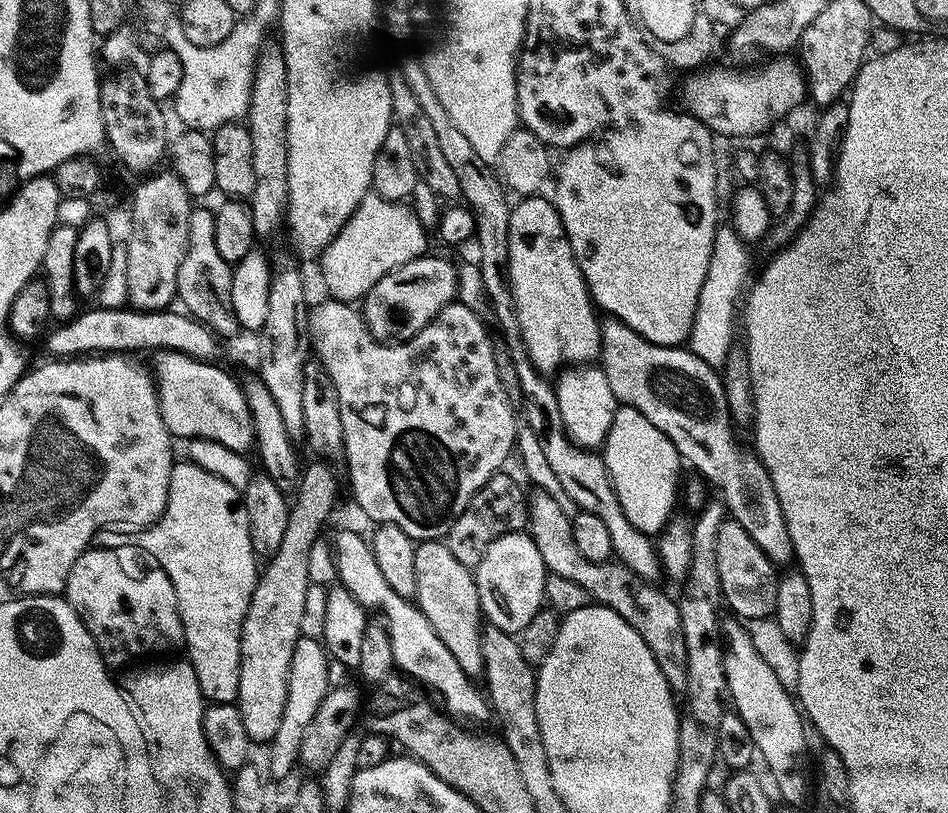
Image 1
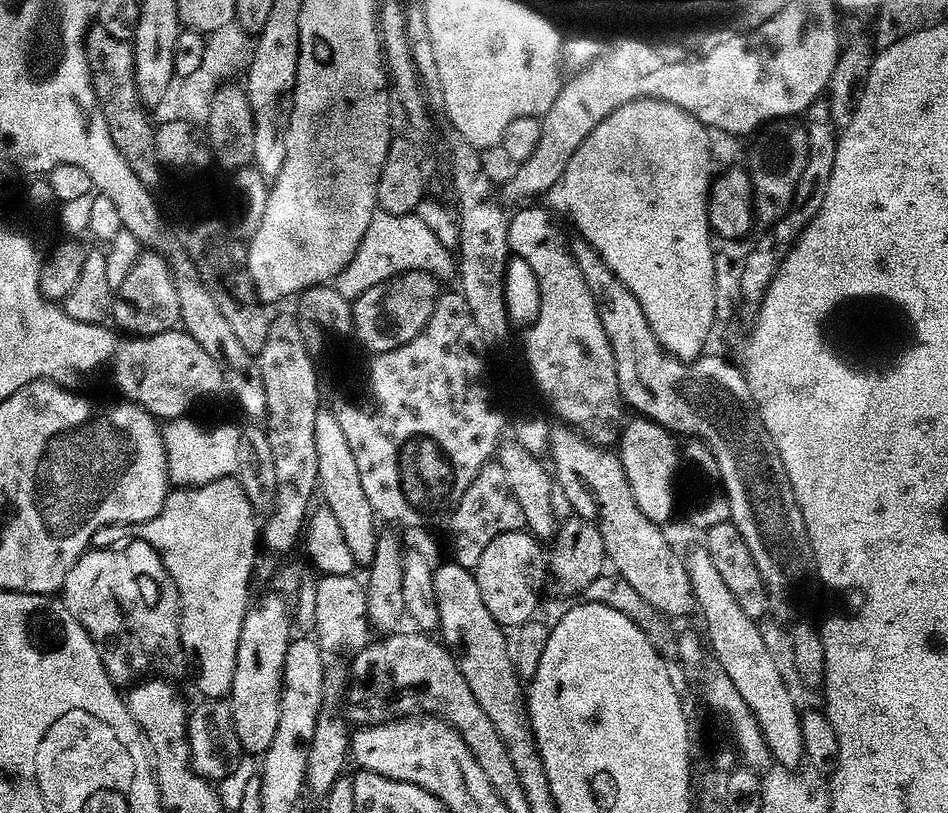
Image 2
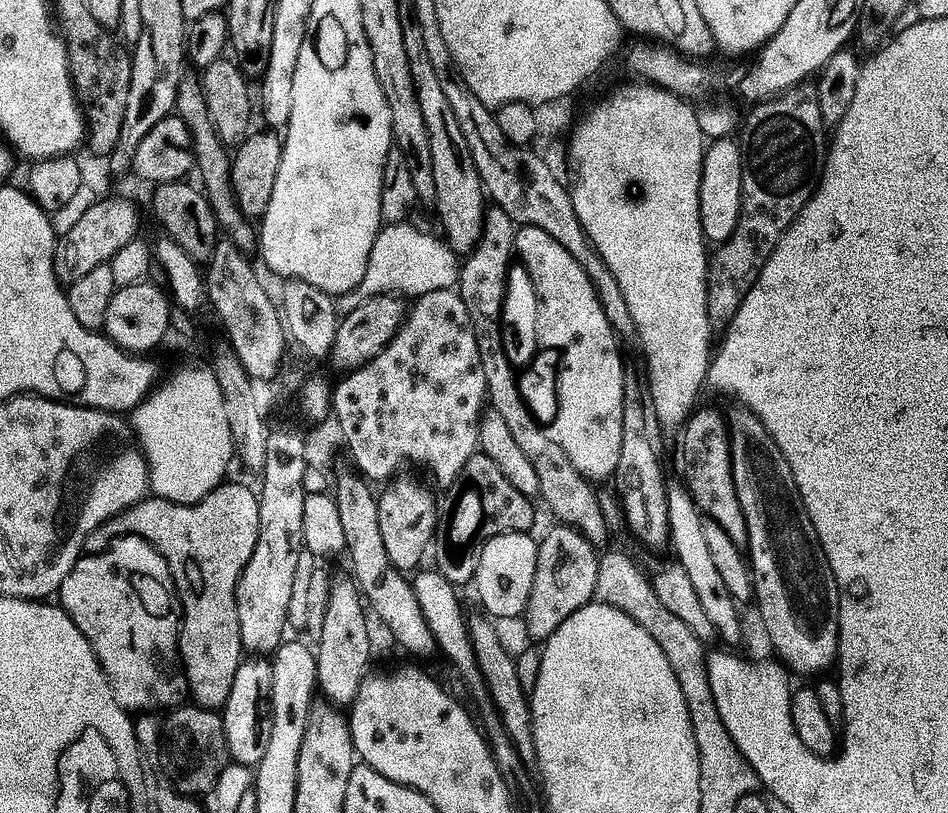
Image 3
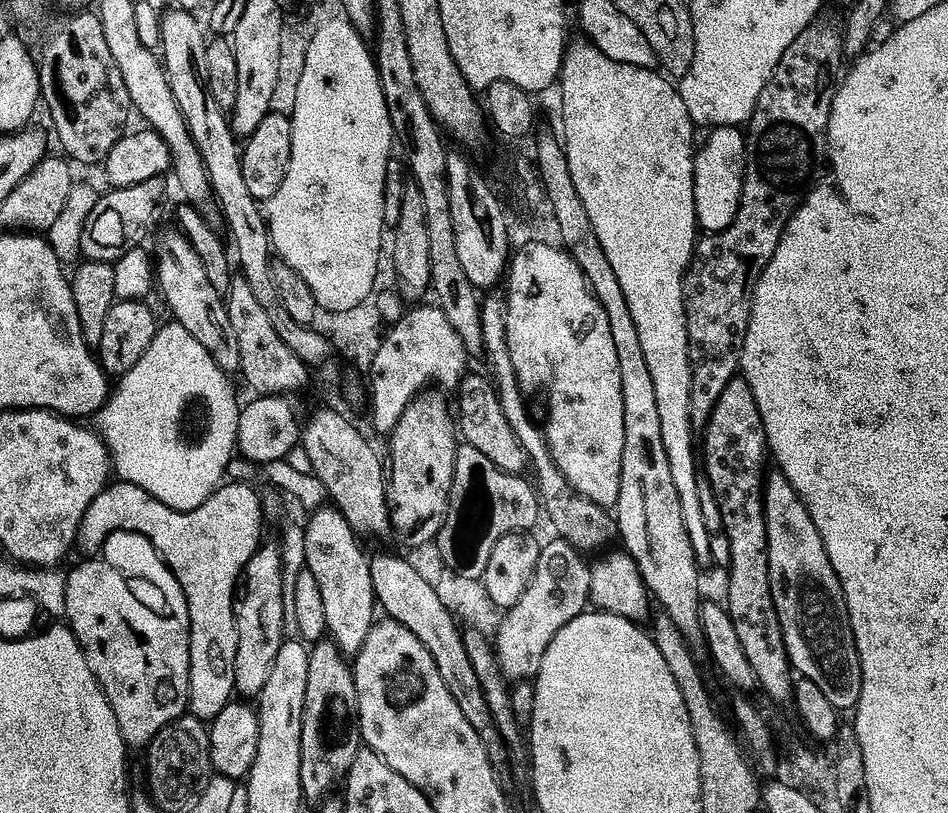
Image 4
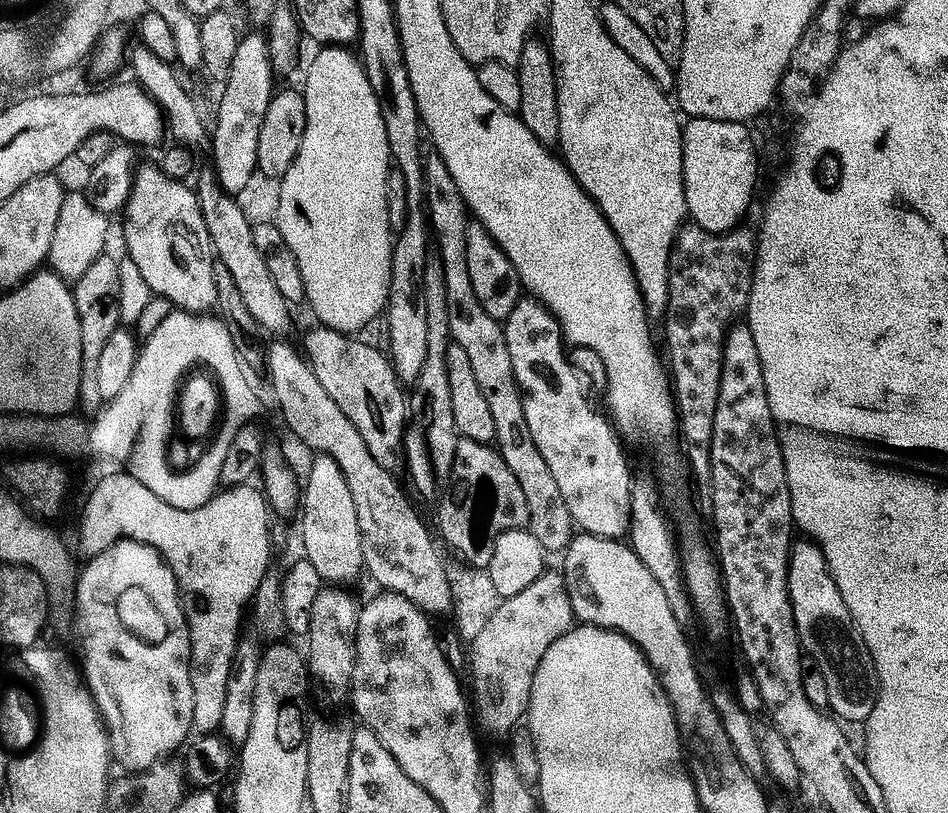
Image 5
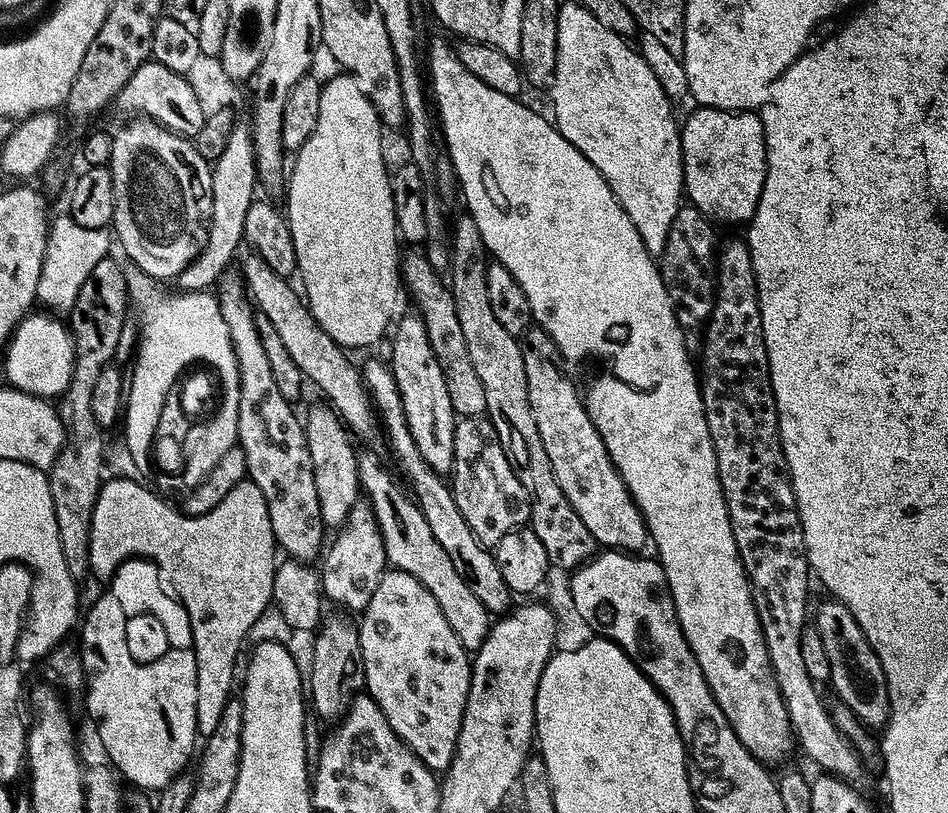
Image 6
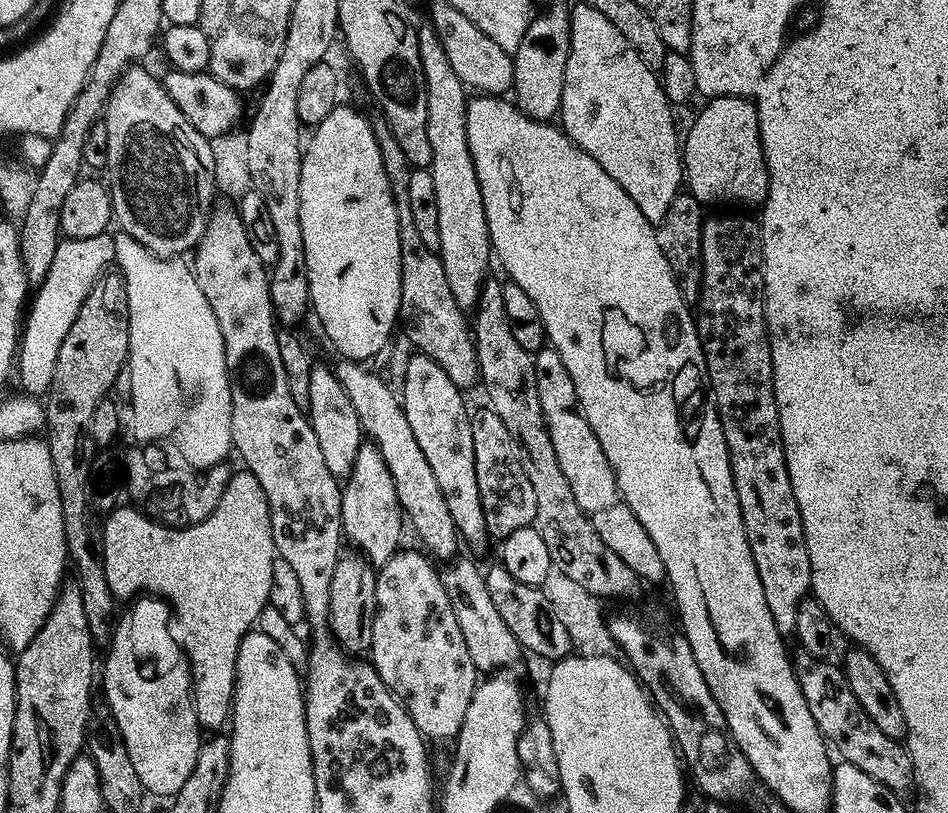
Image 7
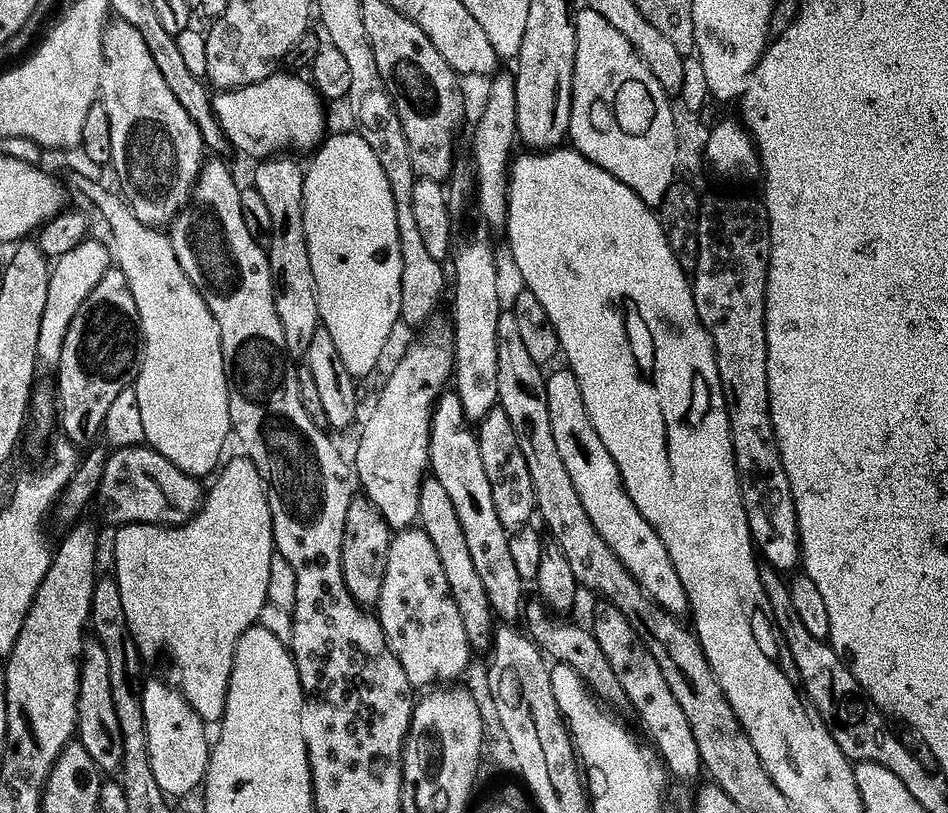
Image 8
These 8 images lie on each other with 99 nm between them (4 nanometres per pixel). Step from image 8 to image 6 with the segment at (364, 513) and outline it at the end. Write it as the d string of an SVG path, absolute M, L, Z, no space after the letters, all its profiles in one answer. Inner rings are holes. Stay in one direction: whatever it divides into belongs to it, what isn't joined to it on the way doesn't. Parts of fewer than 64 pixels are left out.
M351 615L332 616L323 621L312 652L312 680L310 676L310 704L324 720L339 722L350 710L350 706L366 688L364 655L360 645L360 630Z

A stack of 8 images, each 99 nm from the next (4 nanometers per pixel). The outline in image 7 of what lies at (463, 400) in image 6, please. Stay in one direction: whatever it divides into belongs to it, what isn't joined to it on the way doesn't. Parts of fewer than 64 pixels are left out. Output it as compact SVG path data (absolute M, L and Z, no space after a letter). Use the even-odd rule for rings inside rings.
M380 122L375 125L376 137L382 150L382 162L388 175L388 181L392 183L392 192L396 195L396 209L398 218L404 216L404 225L400 227L400 245L402 246L402 270L408 268L408 296L412 296L412 316L408 316L408 322L403 326L407 334L416 336L412 344L416 347L417 353L431 358L446 370L450 382L461 390L477 387L480 380L480 363L476 357L476 345L473 333L470 331L470 324L464 321L465 309L458 306L454 294L450 290L450 282L446 278L444 262L439 255L426 252L426 245L422 238L418 238L418 230L414 226L414 214L410 211L410 178L414 171L408 163L406 154L402 154L402 146L396 141L396 135L392 133L392 127L387 122ZM427 284L434 291L440 292L440 296L431 296L428 293ZM429 332L432 336L424 336Z

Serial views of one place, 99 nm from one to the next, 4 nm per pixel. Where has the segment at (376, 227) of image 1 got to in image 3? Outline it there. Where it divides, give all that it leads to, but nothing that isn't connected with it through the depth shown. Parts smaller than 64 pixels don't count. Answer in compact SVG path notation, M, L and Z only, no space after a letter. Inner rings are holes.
M412 222L387 225L374 242L366 278L362 278L355 290L345 294L342 298L343 307L345 304L345 309L351 310L379 296L419 298L434 294L434 290L455 289L461 281L461 261L447 243L437 236L415 228Z

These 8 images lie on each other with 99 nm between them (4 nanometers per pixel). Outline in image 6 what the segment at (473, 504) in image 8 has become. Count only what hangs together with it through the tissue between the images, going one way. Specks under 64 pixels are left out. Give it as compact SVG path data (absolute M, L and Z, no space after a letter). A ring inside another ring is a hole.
M423 319L404 320L392 344L390 367L402 398L406 422L422 458L435 472L451 469L456 451L456 425L458 417L450 402L450 390L442 374L442 366L430 346L430 334Z

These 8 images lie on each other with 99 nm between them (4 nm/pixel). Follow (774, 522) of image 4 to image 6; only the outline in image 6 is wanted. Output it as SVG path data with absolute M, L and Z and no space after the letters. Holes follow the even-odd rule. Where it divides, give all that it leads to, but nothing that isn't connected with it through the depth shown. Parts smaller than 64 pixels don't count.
M829 599L829 604L824 604L814 612L814 627L820 632L825 650L830 658L830 670L832 678L830 688L837 692L841 703L860 720L860 723L872 730L883 730L888 726L888 719L892 716L892 703L890 702L890 690L886 670L862 626L850 614L850 610L839 600Z

